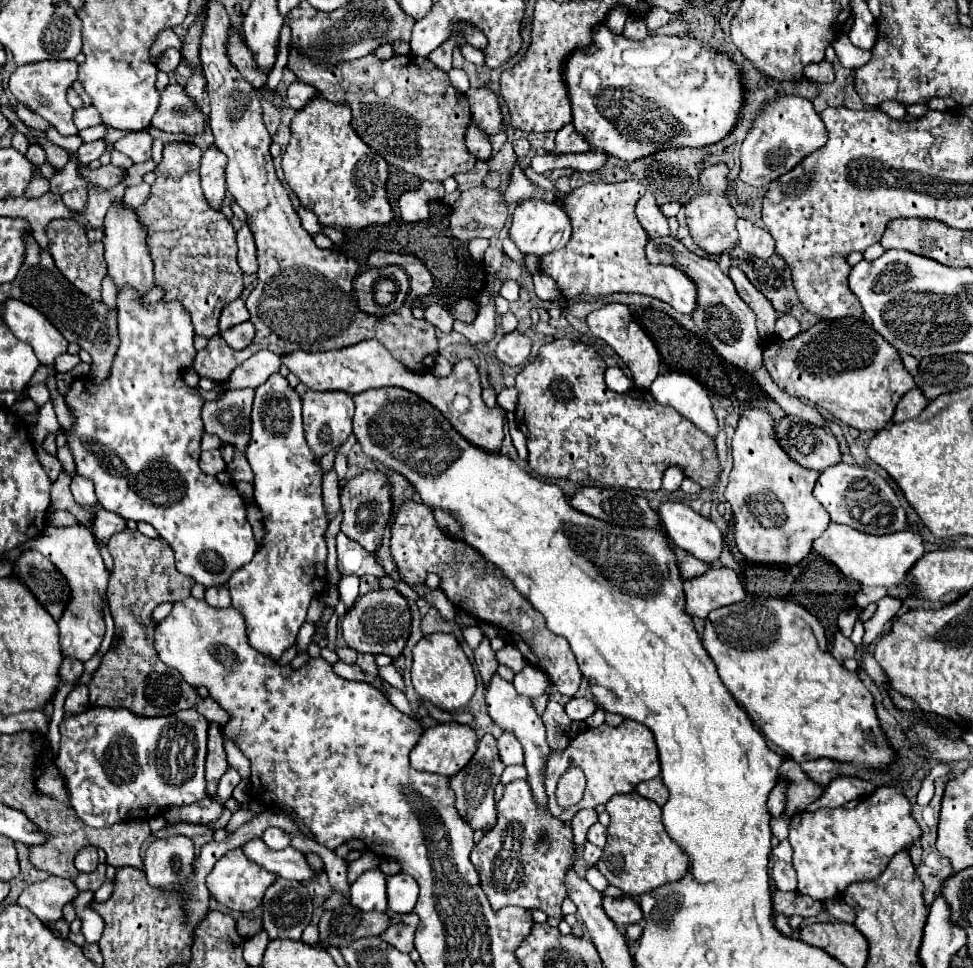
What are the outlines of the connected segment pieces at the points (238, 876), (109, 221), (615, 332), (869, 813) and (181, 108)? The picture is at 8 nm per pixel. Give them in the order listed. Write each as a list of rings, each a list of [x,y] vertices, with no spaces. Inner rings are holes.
[[[236,848],[236,850],[226,852],[216,862],[216,866],[212,868],[212,872],[206,878],[206,886],[208,886],[210,896],[214,900],[218,900],[222,906],[226,906],[230,910],[236,910],[236,912],[252,912],[256,906],[262,904],[262,898],[264,898],[266,888],[272,882],[276,882],[276,878],[278,878],[276,874],[264,870],[256,862],[248,862],[246,854],[240,848]]]
[[[112,204],[106,220],[104,220],[104,258],[108,264],[108,274],[114,278],[116,286],[130,284],[138,290],[140,296],[144,296],[152,284],[154,284],[154,274],[152,274],[152,260],[150,252],[146,246],[146,230],[142,222],[138,220],[136,212],[128,208],[126,204]]]
[[[610,304],[610,306],[602,306],[600,310],[594,310],[586,316],[586,324],[590,328],[590,332],[598,338],[602,338],[608,346],[612,346],[612,350],[624,360],[624,364],[630,368],[632,372],[632,380],[638,388],[650,388],[650,384],[654,382],[654,378],[658,376],[658,368],[660,368],[660,354],[654,346],[654,342],[648,338],[648,334],[644,334],[644,330],[640,328],[640,324],[632,318],[632,314],[628,312],[628,306],[624,304]]]
[[[878,788],[870,794],[870,798],[864,798],[854,810],[846,808],[820,808],[816,812],[800,812],[792,816],[790,822],[790,844],[794,848],[794,870],[798,874],[798,892],[806,894],[810,898],[816,898],[824,902],[826,898],[838,896],[840,892],[846,890],[848,884],[852,882],[862,882],[862,880],[872,880],[876,878],[888,864],[888,860],[914,844],[922,834],[918,822],[910,816],[910,804],[904,798],[902,790],[898,788]]]
[[[170,84],[160,94],[160,108],[152,118],[152,126],[170,134],[204,134],[206,114],[186,94],[184,86]]]

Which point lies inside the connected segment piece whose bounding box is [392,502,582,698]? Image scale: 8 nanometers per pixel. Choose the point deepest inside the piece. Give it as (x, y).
(475, 585)

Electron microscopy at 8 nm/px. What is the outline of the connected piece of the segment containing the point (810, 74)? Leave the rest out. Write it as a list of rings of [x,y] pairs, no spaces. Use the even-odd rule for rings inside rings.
[[[822,60],[818,64],[808,64],[804,68],[804,76],[810,80],[810,82],[816,82],[816,84],[822,84],[822,82],[832,82],[834,80],[834,68],[830,62]]]

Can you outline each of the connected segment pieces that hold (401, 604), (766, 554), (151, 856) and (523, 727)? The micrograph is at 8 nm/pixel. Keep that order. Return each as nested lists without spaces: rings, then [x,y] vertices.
[[[376,588],[372,592],[366,592],[360,596],[354,606],[346,612],[346,618],[342,622],[342,634],[350,648],[356,652],[368,652],[368,654],[386,654],[392,660],[396,660],[410,636],[410,622],[412,612],[406,602],[406,598],[398,590],[386,590]]]
[[[760,406],[746,408],[738,420],[734,438],[732,438],[732,456],[734,468],[730,472],[728,486],[724,490],[724,498],[732,504],[734,528],[736,528],[736,546],[738,550],[756,562],[774,562],[774,564],[798,564],[812,548],[812,542],[828,528],[830,518],[824,506],[814,498],[812,490],[820,472],[802,468],[794,462],[776,438],[776,422],[774,416]]]
[[[170,836],[166,840],[154,840],[144,856],[146,866],[146,878],[156,888],[180,888],[180,882],[184,882],[192,874],[192,862],[194,862],[194,844],[188,836]]]
[[[494,674],[490,680],[490,686],[486,688],[486,710],[502,730],[512,730],[516,734],[516,738],[520,740],[520,744],[524,748],[524,766],[528,770],[528,784],[532,786],[532,792],[536,794],[536,802],[546,806],[546,794],[544,794],[544,784],[542,784],[542,780],[544,780],[544,758],[548,758],[548,754],[552,750],[546,742],[546,728],[542,724],[542,718],[536,714],[532,700],[518,694],[514,690],[512,682]]]

